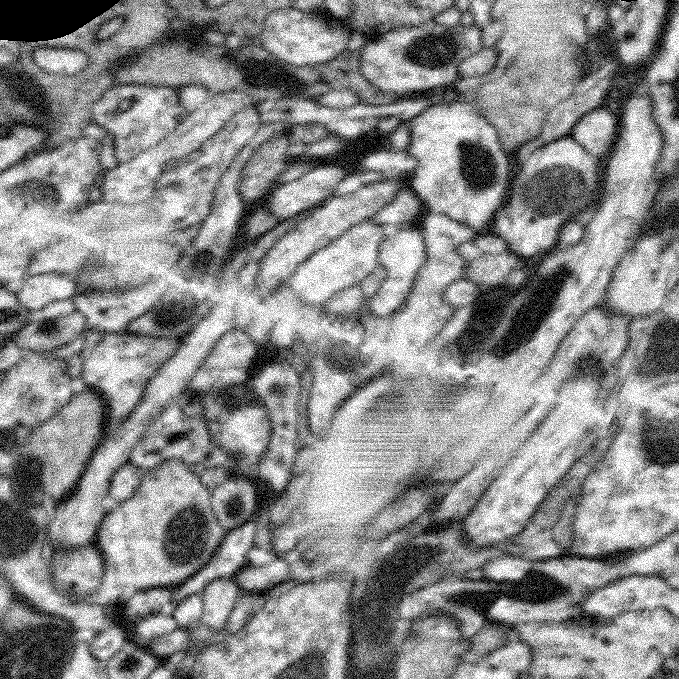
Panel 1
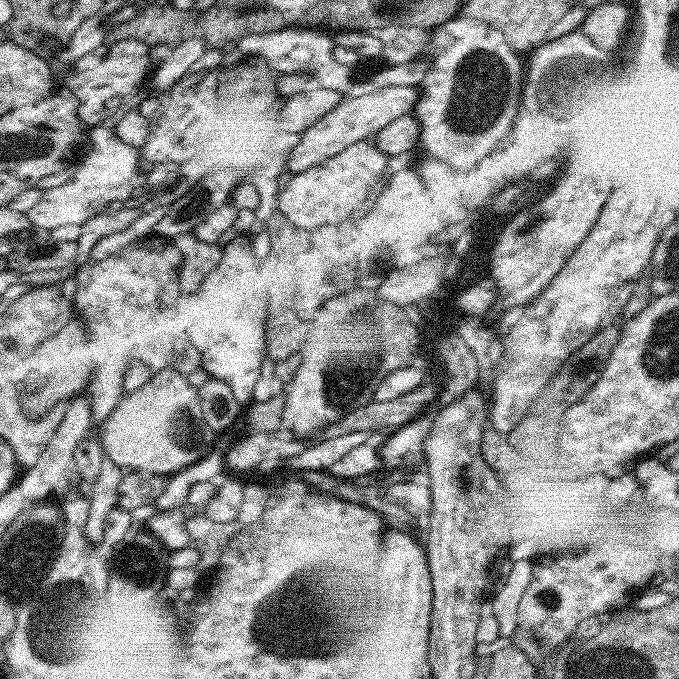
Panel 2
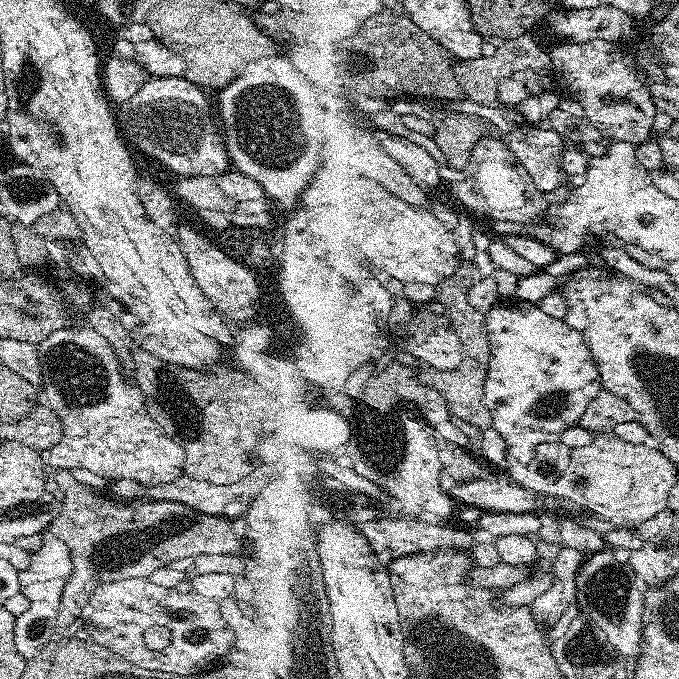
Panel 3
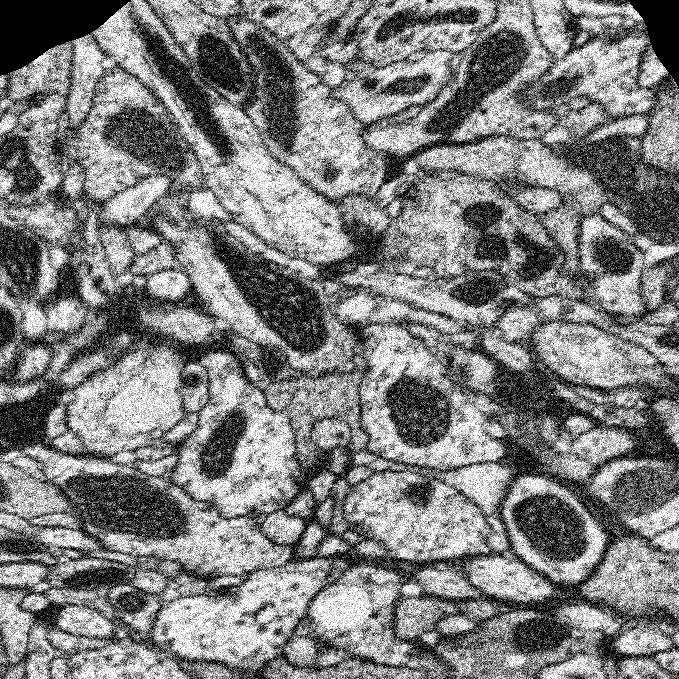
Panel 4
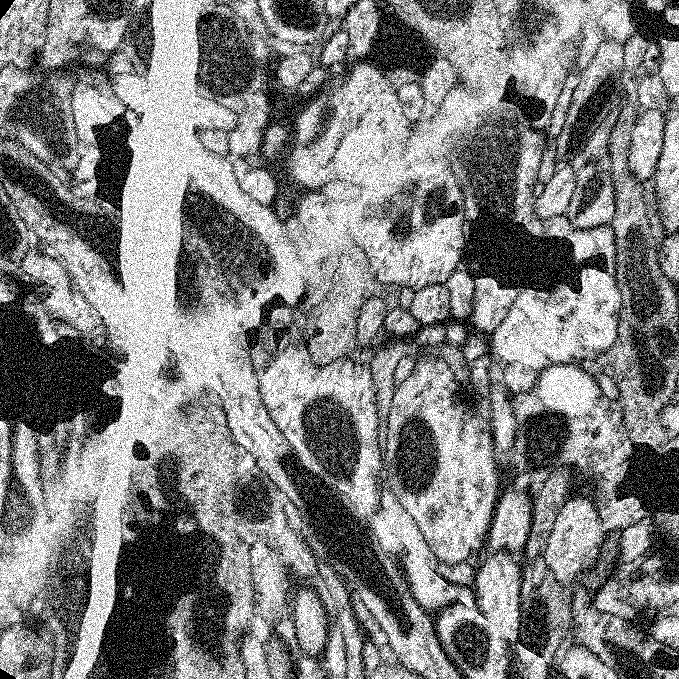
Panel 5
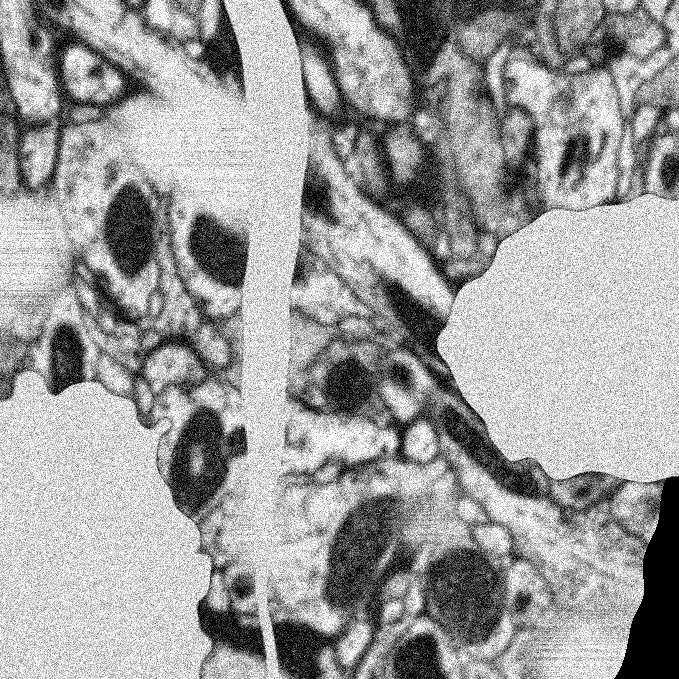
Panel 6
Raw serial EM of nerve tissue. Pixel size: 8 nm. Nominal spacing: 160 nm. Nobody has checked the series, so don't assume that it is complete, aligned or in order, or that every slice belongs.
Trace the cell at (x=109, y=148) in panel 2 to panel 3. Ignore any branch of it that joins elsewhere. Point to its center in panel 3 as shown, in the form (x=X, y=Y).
(x=615, y=197)

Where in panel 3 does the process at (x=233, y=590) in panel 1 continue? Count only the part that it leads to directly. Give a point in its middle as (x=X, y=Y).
(x=513, y=550)

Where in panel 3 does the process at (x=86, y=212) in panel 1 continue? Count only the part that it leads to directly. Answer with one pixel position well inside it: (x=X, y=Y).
(x=539, y=152)

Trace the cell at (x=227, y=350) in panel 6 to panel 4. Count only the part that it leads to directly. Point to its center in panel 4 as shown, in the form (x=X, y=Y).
(x=328, y=433)

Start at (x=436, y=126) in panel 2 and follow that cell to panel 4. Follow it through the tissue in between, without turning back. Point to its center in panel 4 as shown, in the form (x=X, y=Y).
(x=552, y=527)

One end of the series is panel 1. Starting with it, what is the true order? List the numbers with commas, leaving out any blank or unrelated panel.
1, 2, 3, 4, 5, 6

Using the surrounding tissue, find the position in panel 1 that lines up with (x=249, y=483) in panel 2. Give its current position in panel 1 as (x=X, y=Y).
(x=249, y=601)

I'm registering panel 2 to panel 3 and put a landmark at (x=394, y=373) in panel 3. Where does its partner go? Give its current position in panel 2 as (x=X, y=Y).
(x=361, y=316)

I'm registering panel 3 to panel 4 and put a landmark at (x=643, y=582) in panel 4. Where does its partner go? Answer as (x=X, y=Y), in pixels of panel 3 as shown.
(x=194, y=39)

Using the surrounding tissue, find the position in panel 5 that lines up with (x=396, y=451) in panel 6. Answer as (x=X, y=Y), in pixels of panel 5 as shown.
(x=271, y=196)

